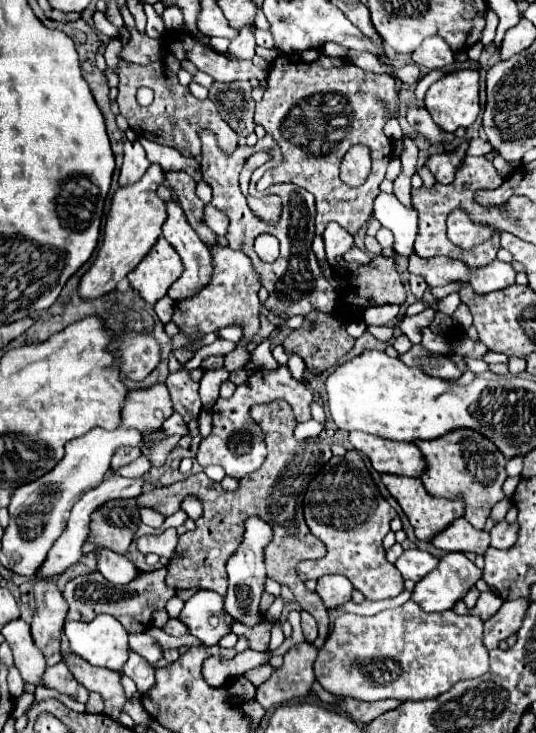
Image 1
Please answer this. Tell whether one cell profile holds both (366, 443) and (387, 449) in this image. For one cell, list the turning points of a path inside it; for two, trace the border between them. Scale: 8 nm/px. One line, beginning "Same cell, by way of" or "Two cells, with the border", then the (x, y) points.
Same cell, by way of (377, 445)

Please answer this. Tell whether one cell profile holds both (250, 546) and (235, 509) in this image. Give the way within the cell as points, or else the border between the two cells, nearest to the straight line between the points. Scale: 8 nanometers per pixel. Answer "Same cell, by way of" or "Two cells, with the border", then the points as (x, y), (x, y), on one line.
Two cells, with the border (227, 561), (240, 545), (244, 533), (244, 522), (251, 515), (261, 516), (273, 529)

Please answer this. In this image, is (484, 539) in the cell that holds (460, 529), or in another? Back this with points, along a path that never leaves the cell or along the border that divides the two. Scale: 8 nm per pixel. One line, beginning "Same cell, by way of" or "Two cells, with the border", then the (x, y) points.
Same cell, by way of (465, 541)

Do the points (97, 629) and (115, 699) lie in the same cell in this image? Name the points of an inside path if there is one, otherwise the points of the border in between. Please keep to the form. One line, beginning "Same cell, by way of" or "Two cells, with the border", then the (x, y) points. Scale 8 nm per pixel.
Two cells, with the border (73, 653), (87, 660), (87, 663), (90, 663), (92, 666), (121, 672)

